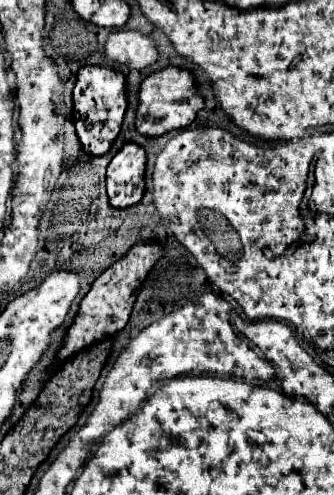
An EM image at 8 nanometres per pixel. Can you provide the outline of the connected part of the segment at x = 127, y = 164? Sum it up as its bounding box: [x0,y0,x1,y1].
[106,143,146,207]

